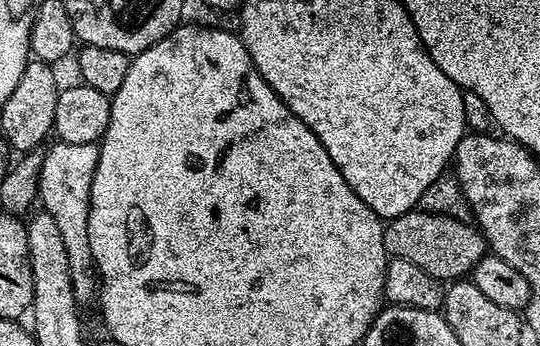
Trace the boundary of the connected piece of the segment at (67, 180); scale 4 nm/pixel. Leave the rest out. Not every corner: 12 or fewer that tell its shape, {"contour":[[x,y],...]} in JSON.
{"contour":[[98,144],[43,153],[39,199],[56,219],[73,294],[98,288],[88,237]]}

